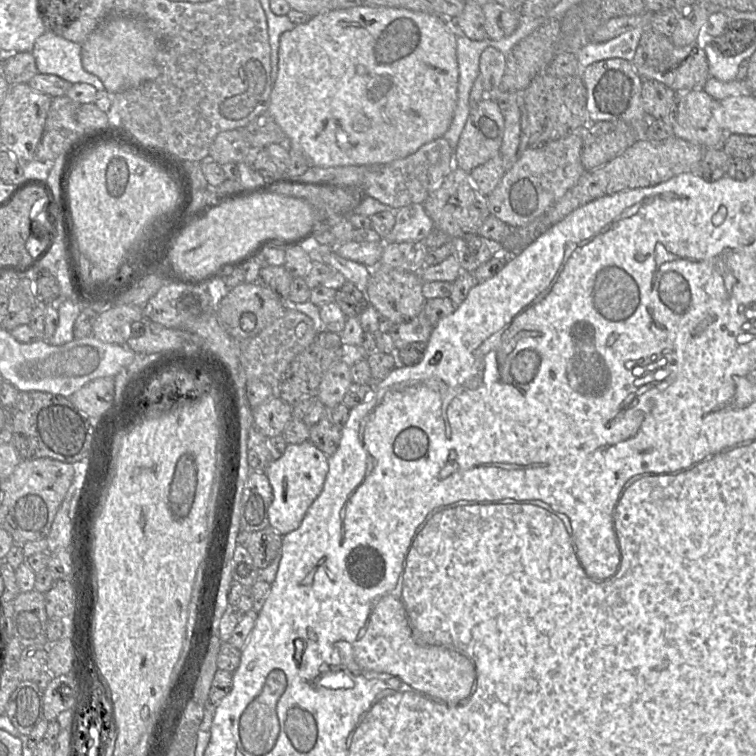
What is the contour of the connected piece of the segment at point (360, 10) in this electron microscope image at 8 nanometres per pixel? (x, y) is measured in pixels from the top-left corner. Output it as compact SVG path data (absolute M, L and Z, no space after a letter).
M357 6L342 10L328 10L307 23L280 36L278 74L270 95L268 112L287 137L287 145L298 146L311 166L328 168L344 166L386 165L415 153L421 146L443 137L451 125L458 99L458 62L456 39L462 35L446 18L437 14L403 8Z

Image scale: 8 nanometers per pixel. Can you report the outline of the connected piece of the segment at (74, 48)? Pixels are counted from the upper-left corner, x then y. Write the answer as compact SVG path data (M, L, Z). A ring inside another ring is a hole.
M46 31L36 40L32 49L38 73L56 75L71 84L87 83L97 91L105 91L102 81L83 68L81 45Z

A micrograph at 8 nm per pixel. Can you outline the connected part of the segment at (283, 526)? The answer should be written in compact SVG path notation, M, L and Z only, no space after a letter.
M313 443L288 444L283 455L273 460L265 470L273 491L268 509L270 527L282 536L298 529L308 509L320 495L328 471L329 457Z

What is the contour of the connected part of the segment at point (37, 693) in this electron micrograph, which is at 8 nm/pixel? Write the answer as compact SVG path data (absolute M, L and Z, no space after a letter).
M32 680L21 681L6 704L5 714L24 735L43 719L43 691Z

